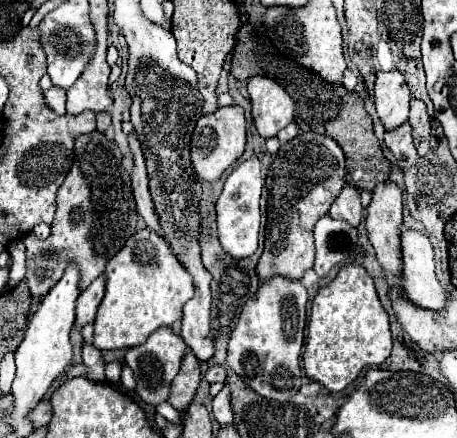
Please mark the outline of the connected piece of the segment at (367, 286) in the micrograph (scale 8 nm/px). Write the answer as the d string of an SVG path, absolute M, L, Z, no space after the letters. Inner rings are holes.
M345 264L339 274L323 288L319 288L313 304L311 304L311 316L307 326L307 340L305 340L305 352L303 352L303 368L305 374L321 382L331 392L345 390L363 368L367 366L381 366L391 354L391 330L389 330L389 316L385 308L381 306L373 278L367 274L367 270L359 264Z

